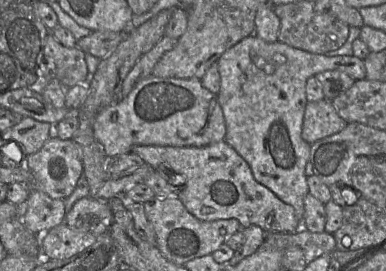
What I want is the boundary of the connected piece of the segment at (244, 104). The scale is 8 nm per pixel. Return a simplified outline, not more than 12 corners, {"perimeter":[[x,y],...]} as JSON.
{"perimeter":[[252,34],[217,60],[225,142],[302,222],[306,82],[354,55]]}

